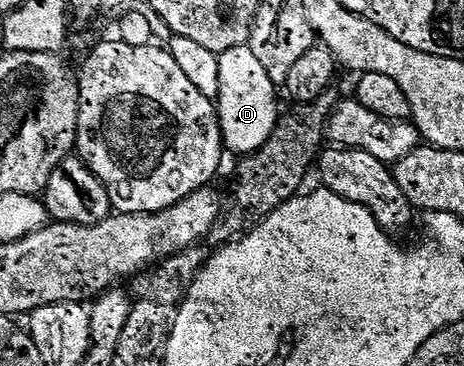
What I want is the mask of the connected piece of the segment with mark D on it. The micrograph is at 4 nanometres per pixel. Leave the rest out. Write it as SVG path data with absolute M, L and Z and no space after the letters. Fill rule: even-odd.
M247 44L232 46L229 50L220 50L218 54L218 76L220 77L220 95L218 113L220 132L224 136L224 145L236 156L244 156L263 144L272 125L278 117L276 106L276 86L271 74L262 68L258 56Z

